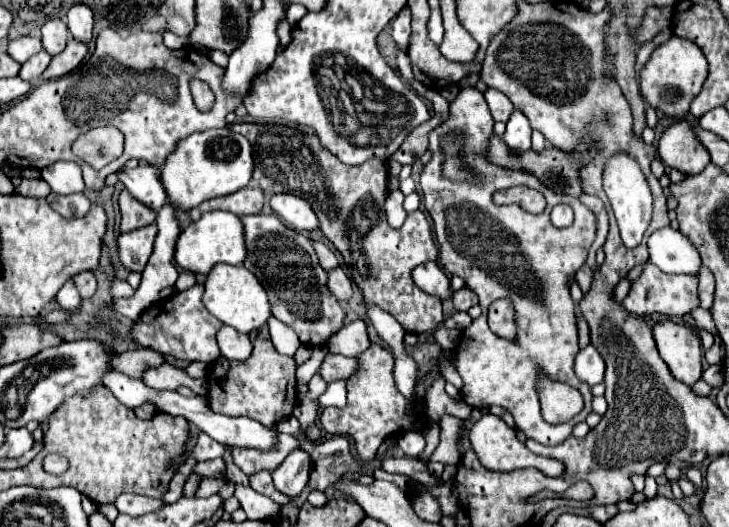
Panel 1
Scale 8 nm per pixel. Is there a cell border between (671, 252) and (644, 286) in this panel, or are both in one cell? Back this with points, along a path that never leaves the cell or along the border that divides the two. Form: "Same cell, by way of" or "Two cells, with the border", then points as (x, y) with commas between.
Two cells, with the border (650, 265), (653, 267), (657, 267), (657, 269), (660, 269), (662, 272), (665, 272), (666, 274), (690, 275), (695, 277), (695, 279), (699, 279)

